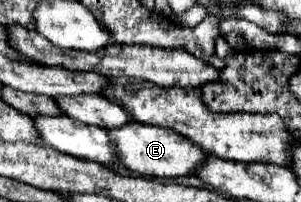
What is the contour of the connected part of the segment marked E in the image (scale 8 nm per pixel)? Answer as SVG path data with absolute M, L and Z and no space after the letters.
M133 121L133 123L127 123L125 127L107 131L107 135L115 145L119 163L139 175L161 177L161 179L183 177L183 175L193 175L193 171L203 163L201 147L193 145L189 139L185 139L183 135L177 135L169 129L149 127L149 125Z

